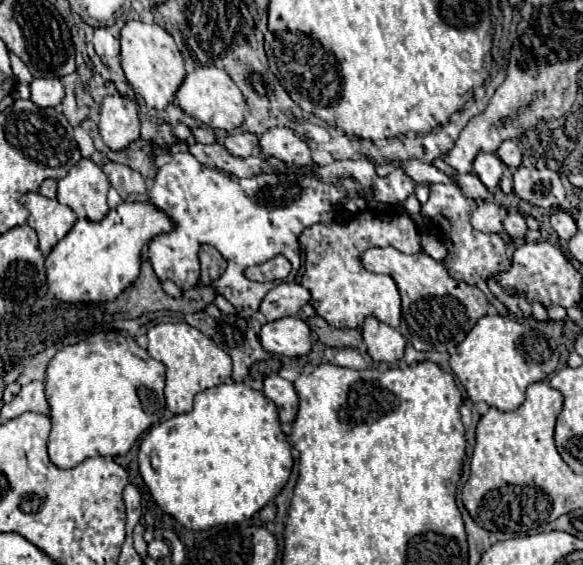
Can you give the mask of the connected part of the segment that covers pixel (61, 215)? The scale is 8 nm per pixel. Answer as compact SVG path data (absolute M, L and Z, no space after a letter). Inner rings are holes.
M27 192L23 196L23 204L29 210L27 224L37 232L39 250L47 256L51 248L73 228L77 216L69 206L45 198L39 192Z

